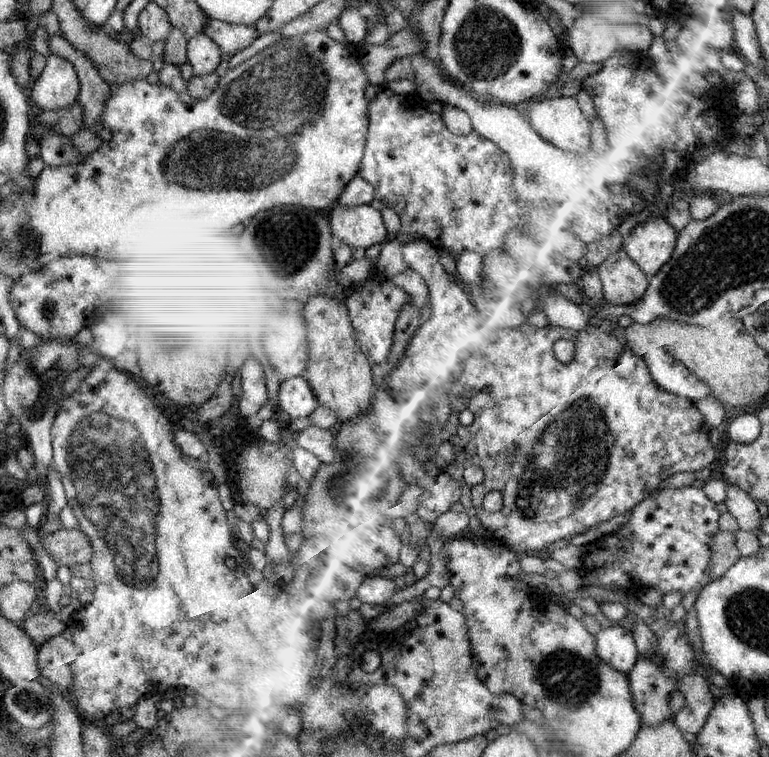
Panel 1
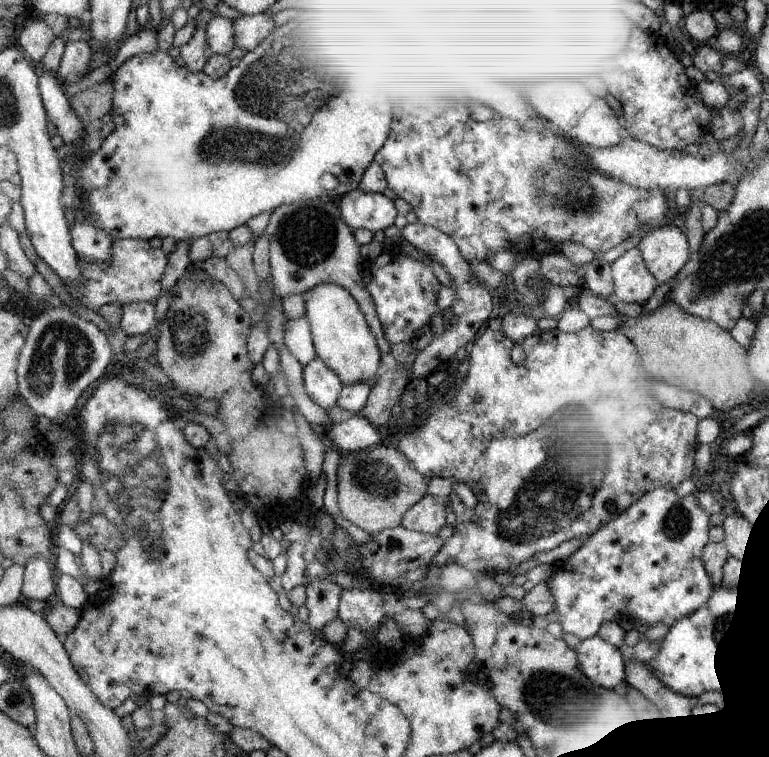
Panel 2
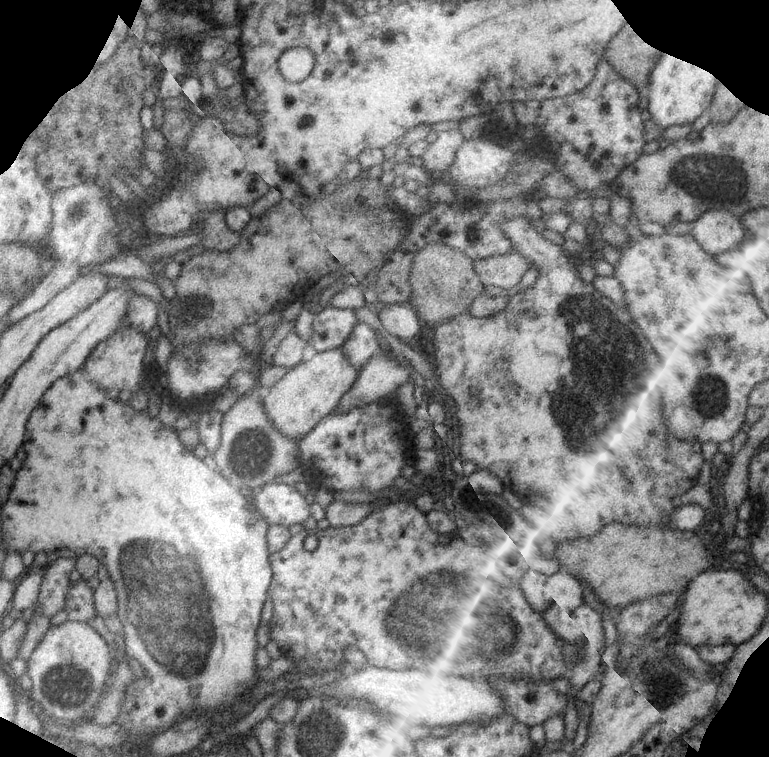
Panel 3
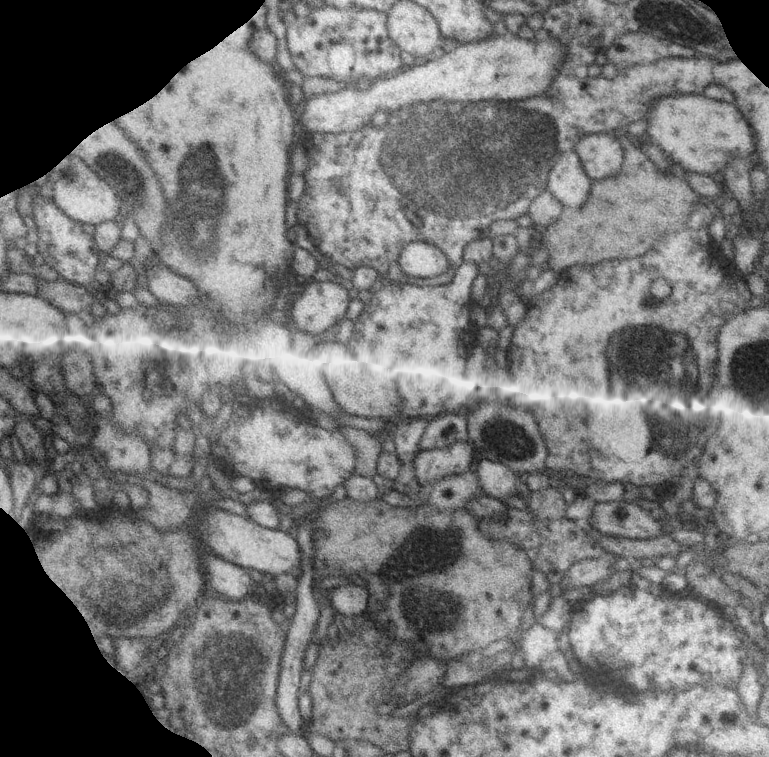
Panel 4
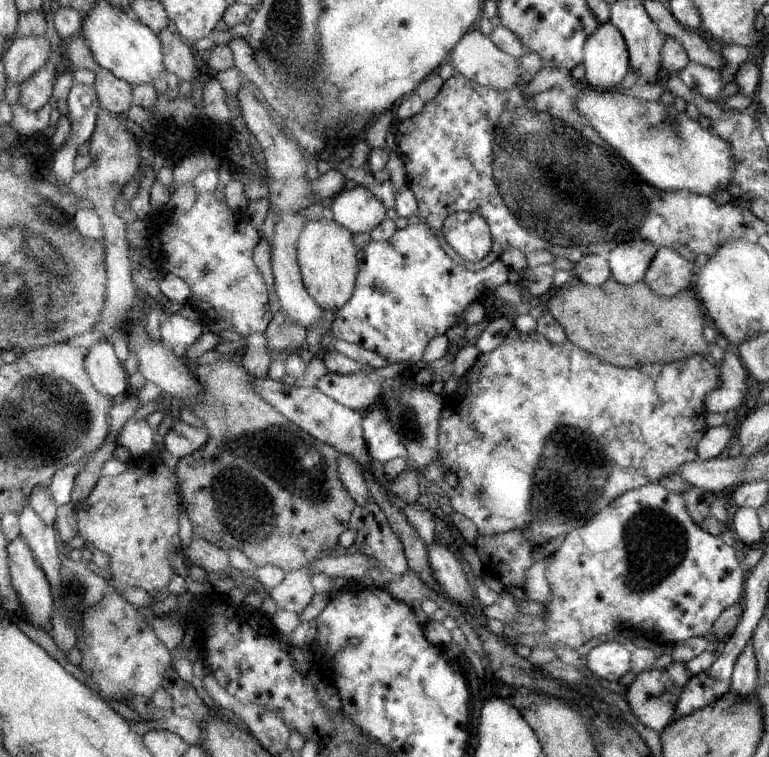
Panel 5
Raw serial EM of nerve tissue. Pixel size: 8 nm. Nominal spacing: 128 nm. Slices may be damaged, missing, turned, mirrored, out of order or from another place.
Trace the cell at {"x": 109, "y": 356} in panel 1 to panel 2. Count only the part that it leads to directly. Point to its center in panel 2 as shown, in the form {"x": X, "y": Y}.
{"x": 138, "y": 319}

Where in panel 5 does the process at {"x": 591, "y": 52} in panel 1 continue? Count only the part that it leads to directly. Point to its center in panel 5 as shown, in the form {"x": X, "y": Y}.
{"x": 606, "y": 61}

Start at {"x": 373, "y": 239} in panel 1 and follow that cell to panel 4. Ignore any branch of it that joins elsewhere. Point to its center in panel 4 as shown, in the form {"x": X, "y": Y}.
{"x": 322, "y": 305}

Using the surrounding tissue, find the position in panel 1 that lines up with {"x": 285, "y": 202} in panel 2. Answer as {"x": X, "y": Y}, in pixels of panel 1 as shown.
{"x": 268, "y": 215}

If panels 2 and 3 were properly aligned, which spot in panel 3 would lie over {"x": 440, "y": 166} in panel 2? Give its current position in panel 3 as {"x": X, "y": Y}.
{"x": 332, "y": 578}

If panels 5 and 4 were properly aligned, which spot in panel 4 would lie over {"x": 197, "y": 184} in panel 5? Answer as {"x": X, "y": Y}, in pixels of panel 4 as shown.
{"x": 201, "y": 391}

